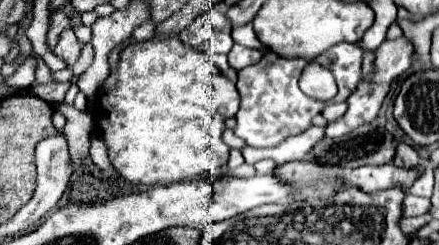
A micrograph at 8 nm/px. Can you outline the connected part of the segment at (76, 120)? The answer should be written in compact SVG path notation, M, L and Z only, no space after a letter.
M59 103L55 109L59 113L63 113L67 119L63 133L65 133L67 143L69 143L69 161L71 161L71 165L81 165L83 159L89 157L95 121L93 121L91 113L79 113L73 105Z

